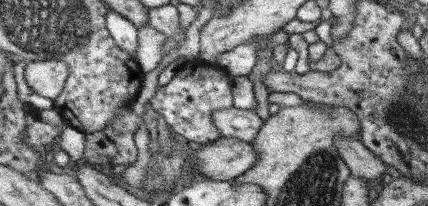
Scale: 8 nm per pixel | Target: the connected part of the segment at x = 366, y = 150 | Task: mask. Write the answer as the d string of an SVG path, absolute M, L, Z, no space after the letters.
M339 135L335 140L335 147L339 149L341 159L350 167L353 178L370 181L387 172L388 164L359 138L345 138Z

